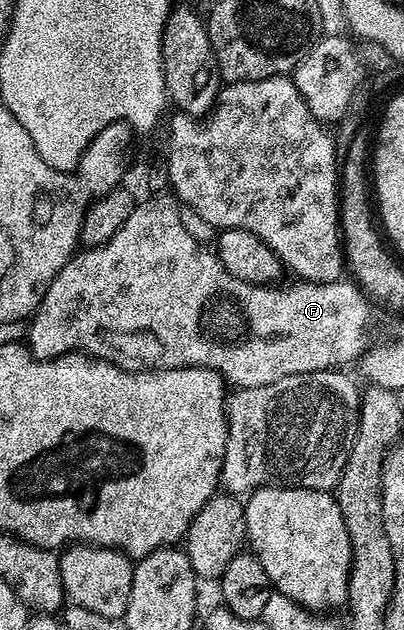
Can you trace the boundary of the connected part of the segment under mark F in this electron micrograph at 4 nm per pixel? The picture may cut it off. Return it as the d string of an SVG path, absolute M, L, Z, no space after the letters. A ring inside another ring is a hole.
M172 192L145 199L134 204L127 223L105 245L74 253L51 279L51 287L27 321L27 348L34 357L49 361L76 351L130 371L198 365L215 371L238 389L267 387L267 383L287 379L287 375L349 367L345 365L360 358L370 302L352 280L315 283L297 279L294 285L280 287L243 283L228 273L212 248L204 249L204 244L189 234L182 206Z

